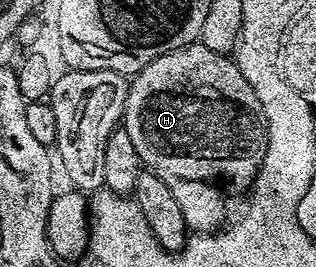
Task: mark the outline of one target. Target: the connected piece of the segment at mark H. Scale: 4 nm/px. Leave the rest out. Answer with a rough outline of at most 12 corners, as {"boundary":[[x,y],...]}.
{"boundary":[[199,43],[131,78],[122,128],[189,230],[268,150],[258,95]]}

